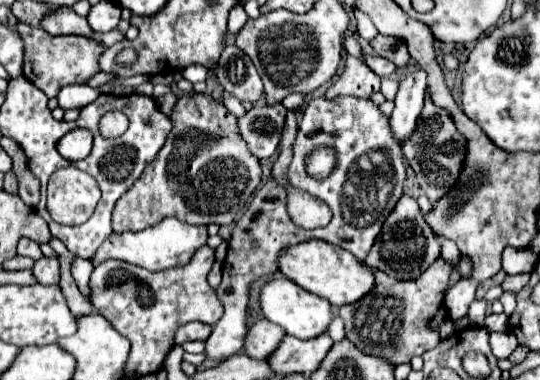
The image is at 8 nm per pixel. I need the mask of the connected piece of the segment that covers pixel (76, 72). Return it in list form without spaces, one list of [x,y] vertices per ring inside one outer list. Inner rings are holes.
[[[22,22],[16,24],[16,30],[22,34],[22,40],[26,44],[24,76],[48,98],[54,98],[60,88],[68,84],[86,84],[94,74],[100,72],[98,60],[104,52],[104,46],[98,44],[98,40],[88,36],[50,36],[42,28],[34,28]]]

